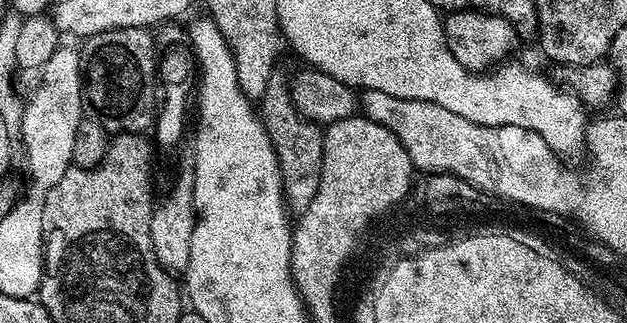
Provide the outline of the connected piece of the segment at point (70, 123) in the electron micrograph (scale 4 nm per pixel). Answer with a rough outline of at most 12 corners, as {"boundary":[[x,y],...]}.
{"boundary":[[60,45],[24,103],[19,134],[47,199],[84,118],[81,54]]}

